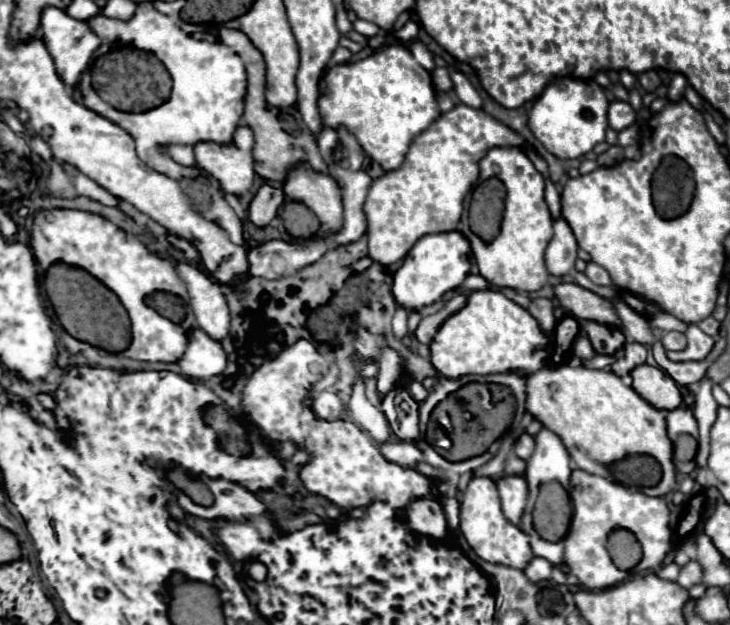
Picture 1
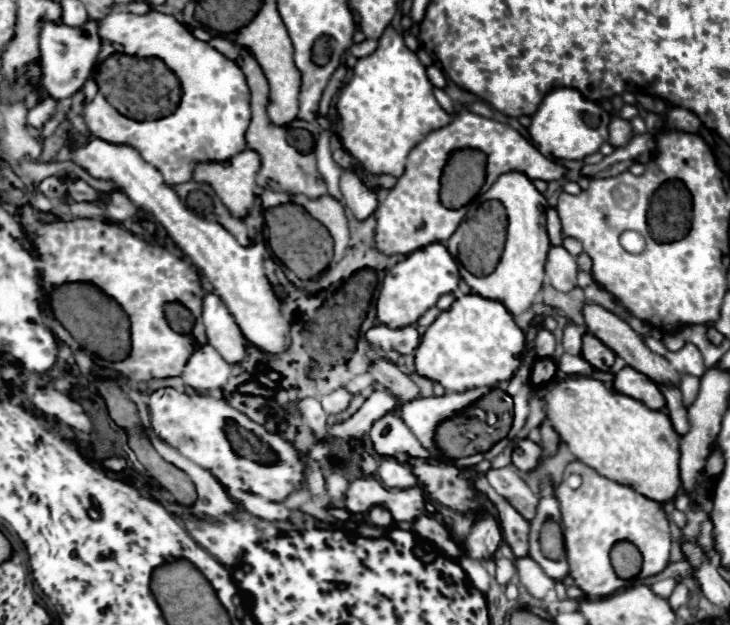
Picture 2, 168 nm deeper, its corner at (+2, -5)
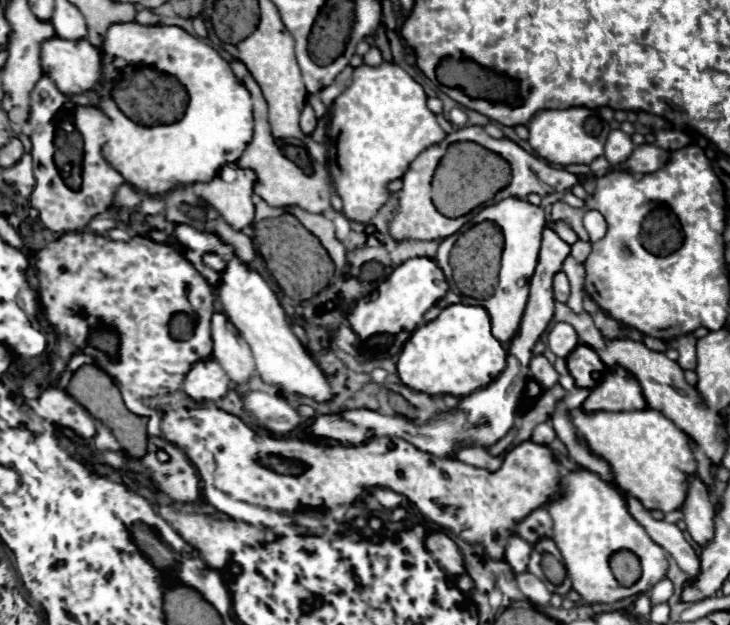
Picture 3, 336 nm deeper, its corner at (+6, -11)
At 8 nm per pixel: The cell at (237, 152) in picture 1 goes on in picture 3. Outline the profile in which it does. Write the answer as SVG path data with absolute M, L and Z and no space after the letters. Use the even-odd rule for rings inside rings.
M226 164L210 182L194 184L194 194L202 196L234 230L244 230L254 220L254 180L252 170Z

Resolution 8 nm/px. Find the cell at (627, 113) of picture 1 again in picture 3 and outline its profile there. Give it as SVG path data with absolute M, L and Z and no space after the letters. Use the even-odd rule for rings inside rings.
M612 130L606 142L606 160L610 164L622 164L622 160L630 158L630 152L634 150L634 142L628 134L624 134L622 130Z

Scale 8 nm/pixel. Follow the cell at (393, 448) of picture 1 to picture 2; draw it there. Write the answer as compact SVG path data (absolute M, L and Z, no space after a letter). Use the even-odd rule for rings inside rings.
M376 456L376 476L386 488L410 488L418 480L414 478L414 472L404 462L398 462L396 458L382 458Z

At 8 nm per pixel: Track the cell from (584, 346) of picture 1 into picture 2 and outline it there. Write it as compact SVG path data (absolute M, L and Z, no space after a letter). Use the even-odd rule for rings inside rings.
M566 326L566 330L564 330L564 350L568 354L580 354L580 350L582 350L582 330L578 330L578 326Z

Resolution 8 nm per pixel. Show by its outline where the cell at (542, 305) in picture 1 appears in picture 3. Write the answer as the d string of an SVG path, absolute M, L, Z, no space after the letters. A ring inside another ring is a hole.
M540 354L540 356L534 356L530 360L530 376L544 388L552 388L554 384L558 384L558 372L554 370L554 366Z

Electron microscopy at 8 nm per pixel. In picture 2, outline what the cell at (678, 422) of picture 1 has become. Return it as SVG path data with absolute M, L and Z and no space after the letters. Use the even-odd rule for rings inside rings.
M684 376L680 380L680 390L682 390L682 400L684 400L684 406L688 408L694 398L698 396L698 386L700 386L700 378L696 376Z

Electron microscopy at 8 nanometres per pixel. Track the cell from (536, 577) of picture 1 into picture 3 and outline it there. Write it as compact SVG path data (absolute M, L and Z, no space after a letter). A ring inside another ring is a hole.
M522 572L522 574L516 574L516 582L518 582L518 588L522 590L522 594L536 606L546 606L550 602L550 596L552 592L546 588L546 584L542 580L538 580L534 574L530 572Z

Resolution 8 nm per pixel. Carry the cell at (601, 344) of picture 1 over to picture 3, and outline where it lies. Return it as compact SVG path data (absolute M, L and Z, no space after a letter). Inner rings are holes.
M584 344L574 348L574 352L570 352L570 356L566 358L566 364L576 386L588 388L588 390L596 388L602 382L602 376L606 372L606 366L600 360L600 356L590 346L584 346Z

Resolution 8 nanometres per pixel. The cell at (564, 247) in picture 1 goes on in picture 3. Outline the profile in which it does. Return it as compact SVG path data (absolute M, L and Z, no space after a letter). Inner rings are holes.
M558 272L554 276L554 298L558 302L566 302L570 296L570 284L568 284L568 278L564 272Z

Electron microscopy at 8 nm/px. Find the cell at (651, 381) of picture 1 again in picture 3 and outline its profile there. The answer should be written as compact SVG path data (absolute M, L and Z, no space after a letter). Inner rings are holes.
M610 366L602 384L590 392L582 408L586 408L586 412L644 410L646 400L640 384L634 380L634 376L630 376L630 372L626 372L622 366Z

